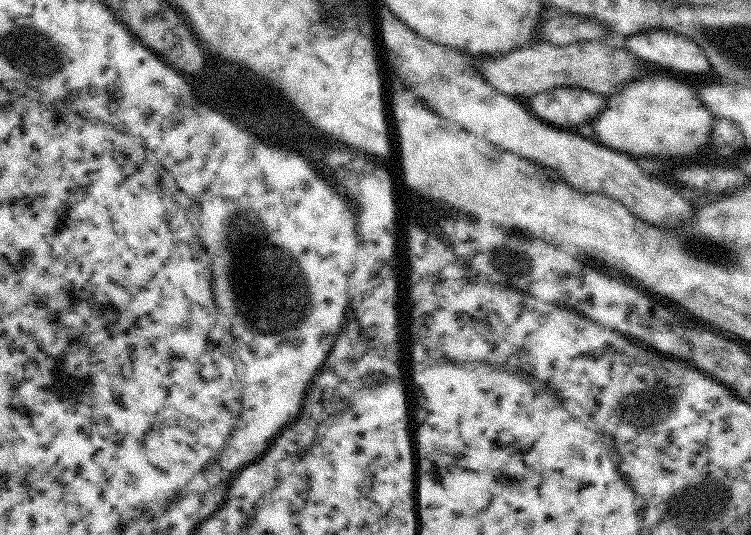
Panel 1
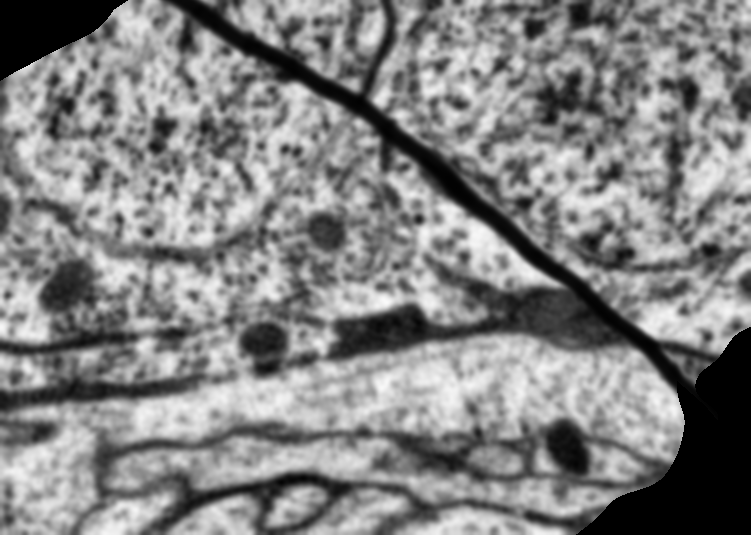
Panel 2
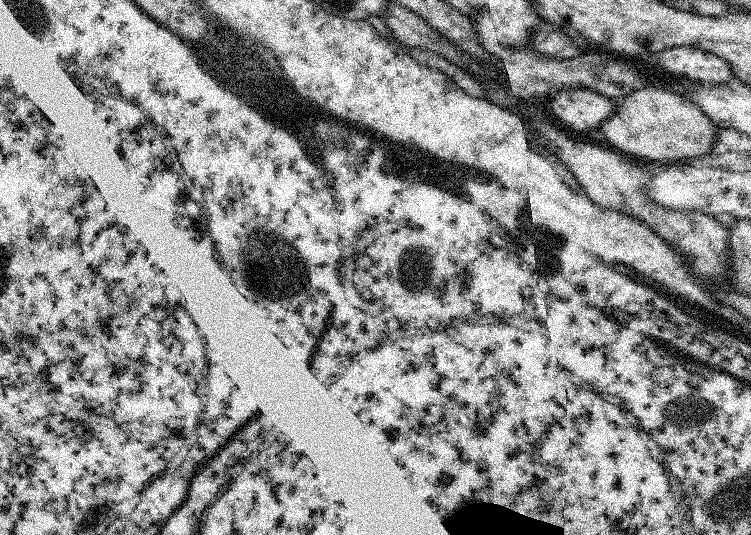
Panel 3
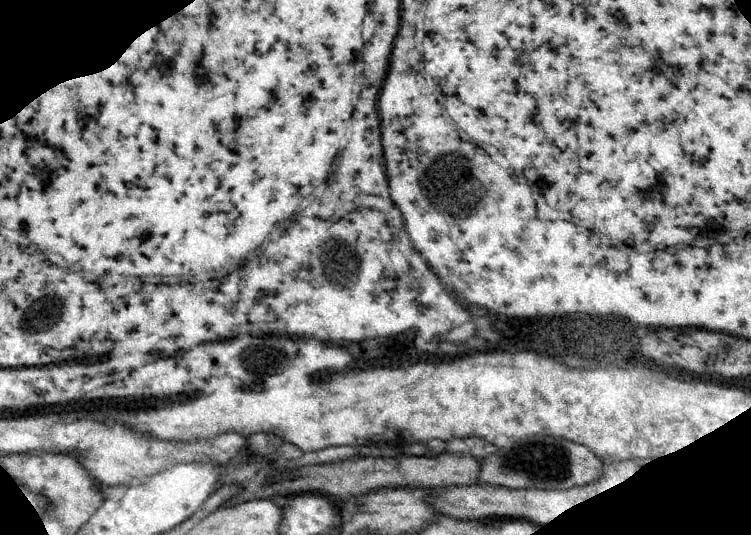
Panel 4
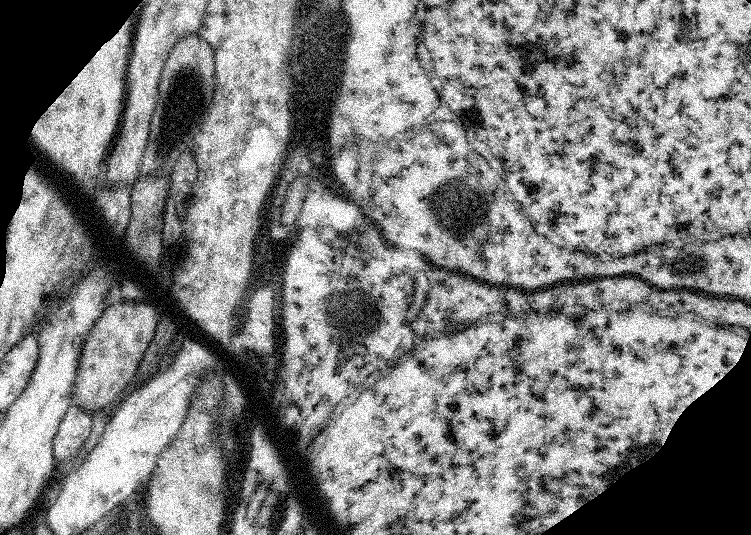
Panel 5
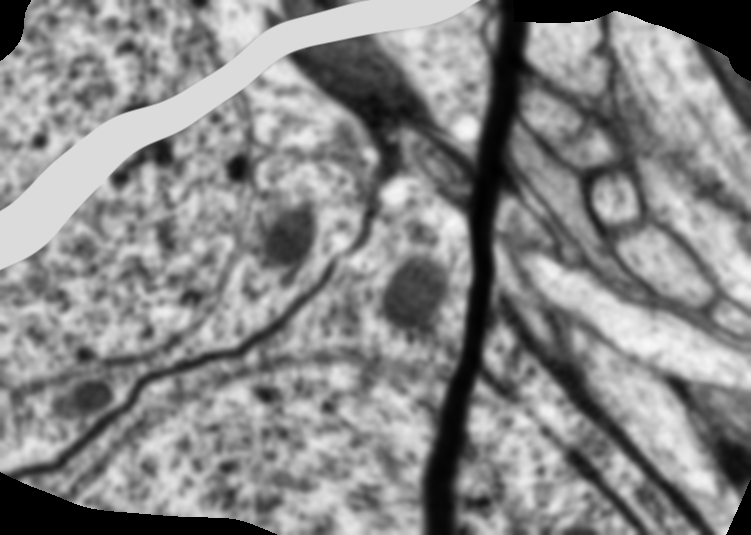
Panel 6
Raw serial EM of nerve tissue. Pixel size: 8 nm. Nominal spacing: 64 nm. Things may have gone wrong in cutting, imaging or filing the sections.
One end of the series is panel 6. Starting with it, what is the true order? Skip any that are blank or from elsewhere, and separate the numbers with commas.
6, 5, 4, 3, 2, 1

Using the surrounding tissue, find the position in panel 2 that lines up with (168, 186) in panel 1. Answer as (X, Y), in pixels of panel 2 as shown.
(581, 243)

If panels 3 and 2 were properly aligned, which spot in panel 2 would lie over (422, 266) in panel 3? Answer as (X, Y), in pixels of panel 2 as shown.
(328, 248)

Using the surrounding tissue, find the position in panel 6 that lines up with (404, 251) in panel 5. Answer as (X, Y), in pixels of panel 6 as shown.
(349, 253)

